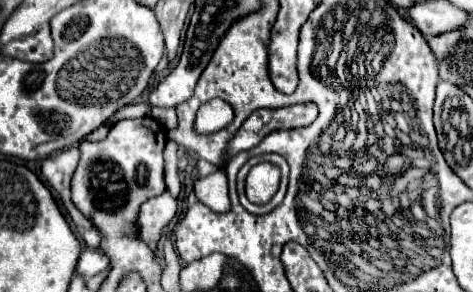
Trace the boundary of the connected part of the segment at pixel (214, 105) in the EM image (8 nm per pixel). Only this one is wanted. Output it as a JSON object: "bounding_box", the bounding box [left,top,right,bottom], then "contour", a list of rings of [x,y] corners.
{"bounding_box":[195,99,233,133],"contour":[[[213,99],[205,105],[201,105],[197,119],[195,119],[195,129],[197,133],[213,133],[219,131],[223,127],[227,127],[227,123],[231,121],[229,115],[233,117],[233,111],[229,113],[229,103],[225,103],[223,99]]]}

